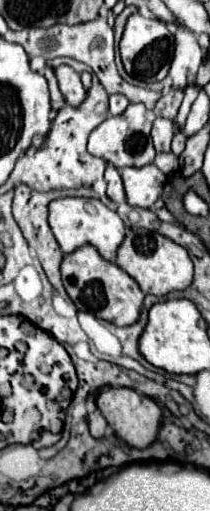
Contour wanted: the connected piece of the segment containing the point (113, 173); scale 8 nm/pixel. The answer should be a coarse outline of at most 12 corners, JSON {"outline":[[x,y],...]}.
{"outline":[[105,169],[107,197],[125,203],[125,189],[119,169]]}

